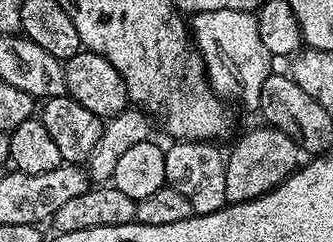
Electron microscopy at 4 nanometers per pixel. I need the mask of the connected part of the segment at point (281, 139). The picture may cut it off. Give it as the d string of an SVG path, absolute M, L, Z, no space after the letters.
M271 126L252 128L227 153L226 166L226 198L230 204L250 202L259 196L271 192L277 184L301 167L302 149L294 138L290 138L282 130Z

